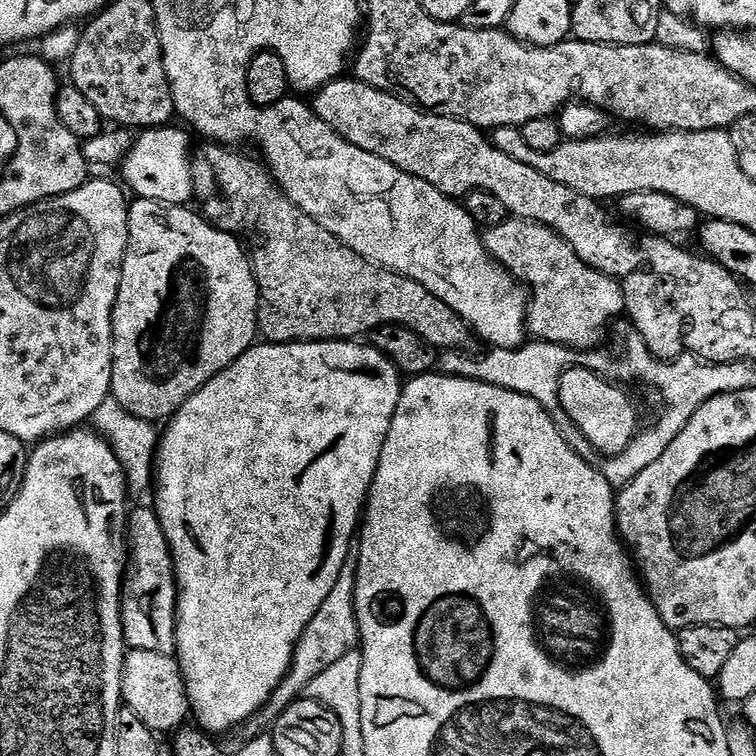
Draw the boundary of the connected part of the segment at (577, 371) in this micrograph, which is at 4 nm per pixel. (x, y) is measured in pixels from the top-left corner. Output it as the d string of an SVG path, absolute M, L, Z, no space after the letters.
M570 368L559 380L559 402L566 414L599 453L615 458L638 434L638 408L621 385L608 381L588 368Z

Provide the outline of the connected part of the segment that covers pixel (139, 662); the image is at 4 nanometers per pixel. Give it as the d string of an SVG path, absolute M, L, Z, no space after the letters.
M131 649L124 657L122 670L122 700L150 730L157 734L175 733L189 719L190 703L188 691L184 685L184 676L180 673L180 662L175 656L154 654L150 650Z

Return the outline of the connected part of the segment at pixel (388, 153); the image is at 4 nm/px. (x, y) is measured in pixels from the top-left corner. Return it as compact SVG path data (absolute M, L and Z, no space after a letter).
M341 78L330 82L315 93L313 100L316 101L311 101L312 111L346 142L398 166L398 170L414 178L422 178L422 182L430 182L430 186L434 186L449 198L467 198L471 192L494 194L494 198L500 199L515 219L532 220L558 233L572 247L574 254L578 254L578 258L586 262L586 266L613 278L624 278L631 273L630 244L627 238L616 230L611 218L604 213L603 203L561 186L554 182L554 178L546 178L546 174L538 174L534 166L526 166L526 162L517 162L510 158L510 154L502 154L502 150L495 148L491 139L486 138L485 133L473 124L449 116L435 116L433 112L425 112L406 100L371 88L355 78Z

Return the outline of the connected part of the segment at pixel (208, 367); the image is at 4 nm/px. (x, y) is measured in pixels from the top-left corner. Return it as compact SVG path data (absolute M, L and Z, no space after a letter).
M139 198L128 205L128 245L112 315L111 399L153 422L171 420L206 382L246 354L260 331L260 295L249 253L233 233L212 227L199 211L190 209Z

